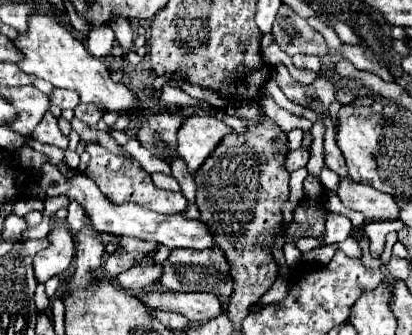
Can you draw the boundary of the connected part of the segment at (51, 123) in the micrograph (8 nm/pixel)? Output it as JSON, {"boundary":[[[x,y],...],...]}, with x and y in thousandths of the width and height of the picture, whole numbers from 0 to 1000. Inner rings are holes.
{"boundary":[[[114,334],[100,358],[100,370],[80,388],[80,418],[90,424],[104,424],[104,430],[129,430],[129,436],[143,436],[143,442],[163,442],[167,430],[167,412],[148,394],[143,370],[138,370],[138,352]]]}

